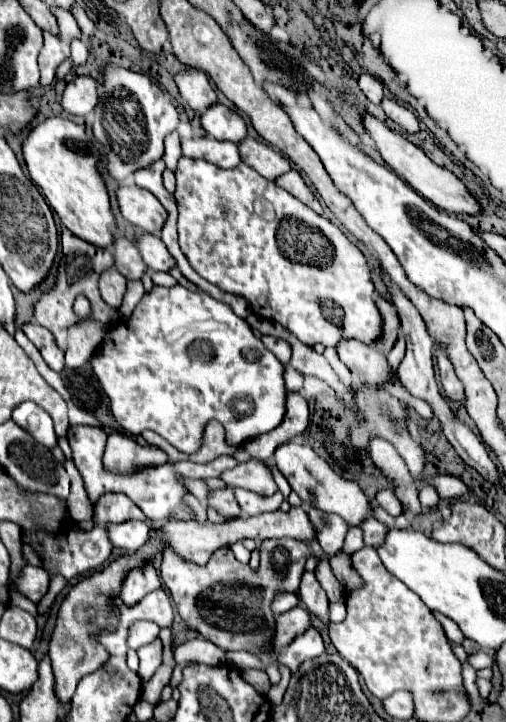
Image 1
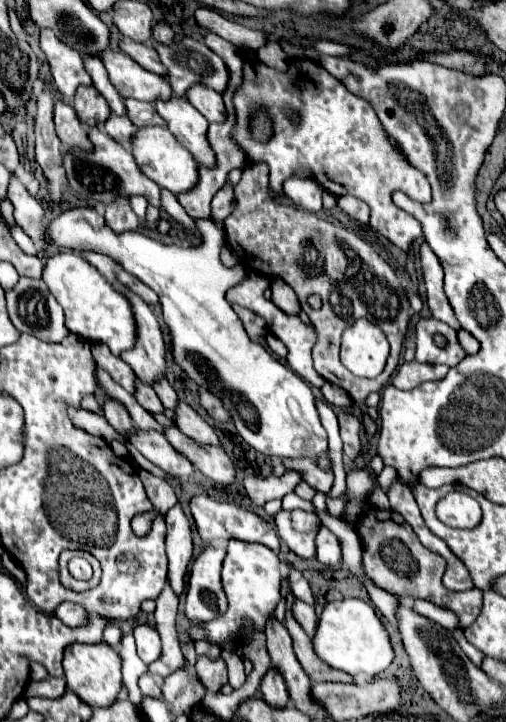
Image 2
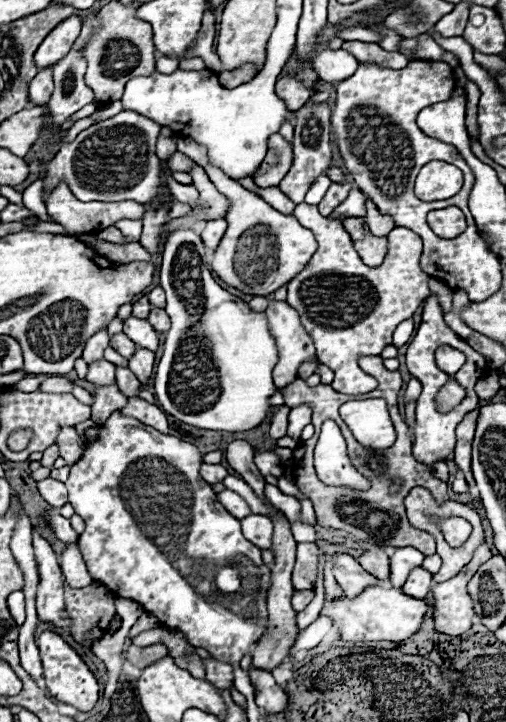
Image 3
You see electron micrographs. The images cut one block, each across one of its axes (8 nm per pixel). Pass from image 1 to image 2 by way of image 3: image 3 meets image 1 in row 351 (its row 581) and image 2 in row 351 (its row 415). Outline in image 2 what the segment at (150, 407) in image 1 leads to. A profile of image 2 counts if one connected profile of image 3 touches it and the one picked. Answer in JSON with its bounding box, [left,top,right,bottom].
[42,252,134,356]

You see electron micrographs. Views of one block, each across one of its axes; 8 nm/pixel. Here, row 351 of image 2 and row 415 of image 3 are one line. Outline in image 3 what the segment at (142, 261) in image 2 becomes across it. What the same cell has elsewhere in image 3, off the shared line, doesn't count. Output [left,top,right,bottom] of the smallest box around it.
[154,228,278,432]

